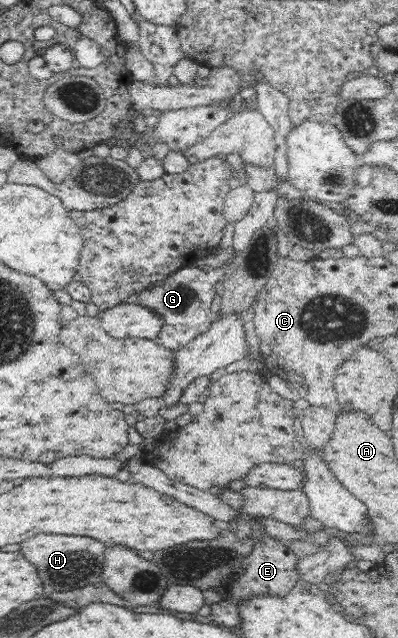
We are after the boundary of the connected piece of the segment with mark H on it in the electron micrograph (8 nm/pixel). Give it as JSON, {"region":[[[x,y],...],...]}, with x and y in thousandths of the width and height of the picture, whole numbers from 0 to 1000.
{"region":[[[83,839],[48,851],[53,870],[88,886],[98,908],[111,920],[111,934],[128,936],[133,929],[163,929],[204,923],[216,917],[254,911],[259,892],[259,864],[264,851],[249,851],[224,842],[183,842],[183,839]]]}

